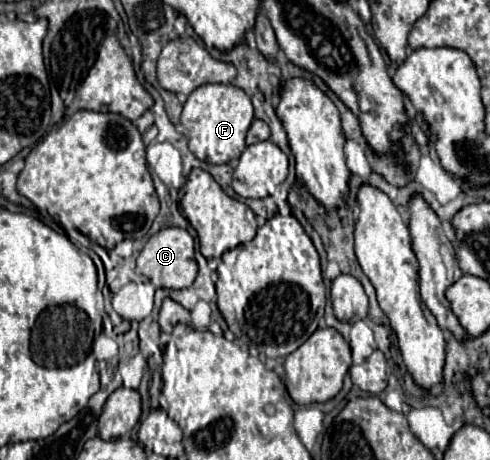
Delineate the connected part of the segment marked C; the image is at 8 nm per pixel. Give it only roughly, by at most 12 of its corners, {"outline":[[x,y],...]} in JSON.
{"outline":[[155,233],[137,273],[155,287],[185,289],[197,277],[193,237]]}

